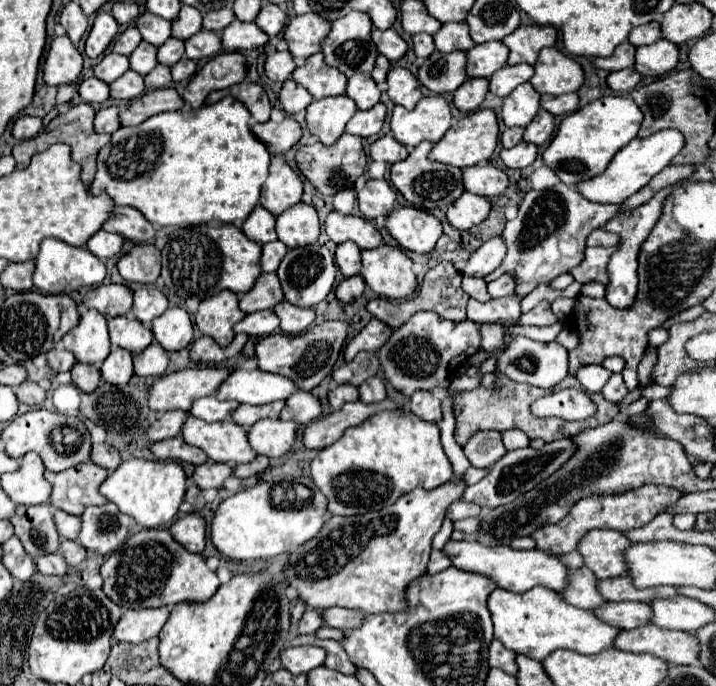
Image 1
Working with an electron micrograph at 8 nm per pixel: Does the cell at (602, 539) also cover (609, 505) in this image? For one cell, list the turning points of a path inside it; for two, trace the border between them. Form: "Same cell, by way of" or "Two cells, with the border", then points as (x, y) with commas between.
Two cells, with the border (577, 551), (582, 538), (590, 530), (616, 527), (620, 532), (625, 533)

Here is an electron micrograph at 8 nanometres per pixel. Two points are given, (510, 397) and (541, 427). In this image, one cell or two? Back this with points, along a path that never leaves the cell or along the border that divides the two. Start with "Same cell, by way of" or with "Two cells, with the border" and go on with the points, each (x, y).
Same cell, by way of (524, 412)

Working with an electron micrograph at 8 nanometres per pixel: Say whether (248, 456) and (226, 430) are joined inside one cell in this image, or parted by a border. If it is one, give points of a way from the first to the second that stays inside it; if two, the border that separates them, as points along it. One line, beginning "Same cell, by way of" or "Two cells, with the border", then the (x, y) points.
Same cell, by way of (229, 448)

